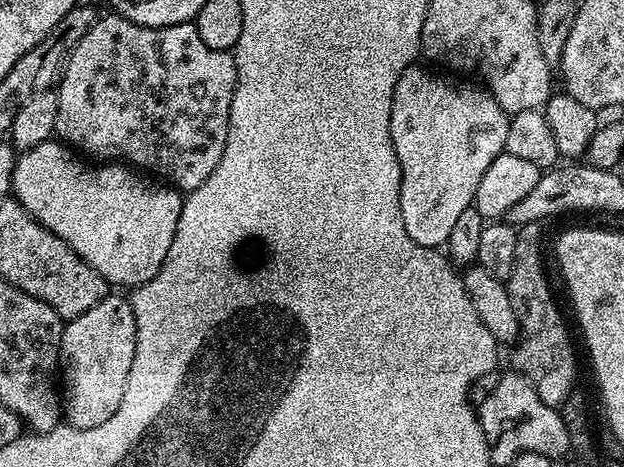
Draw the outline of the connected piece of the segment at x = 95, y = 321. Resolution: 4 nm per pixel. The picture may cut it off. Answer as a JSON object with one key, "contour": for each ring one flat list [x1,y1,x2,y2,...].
{"contour":[[109,293,94,309,67,320,60,342,62,364,62,415,67,426,94,429,118,413,126,377,134,365,136,322,131,302,120,293]]}

